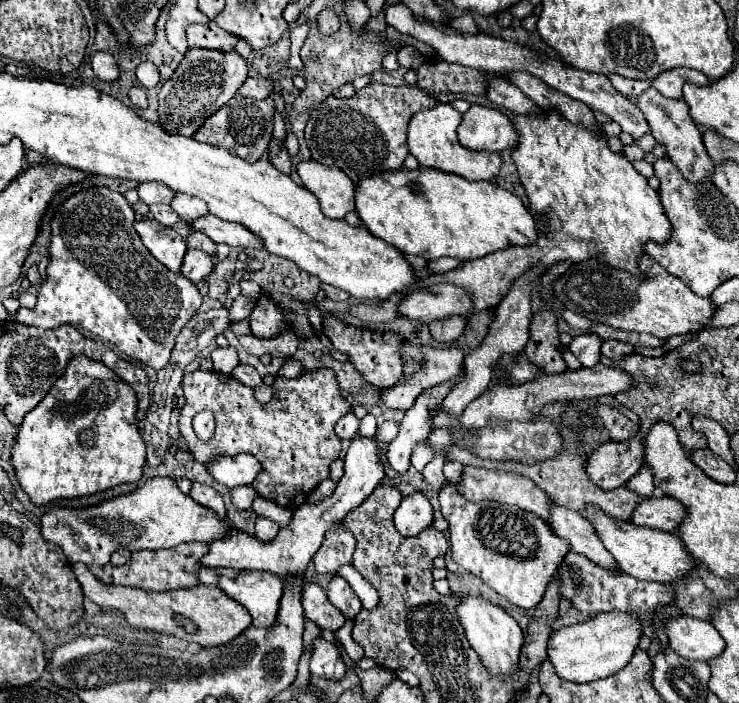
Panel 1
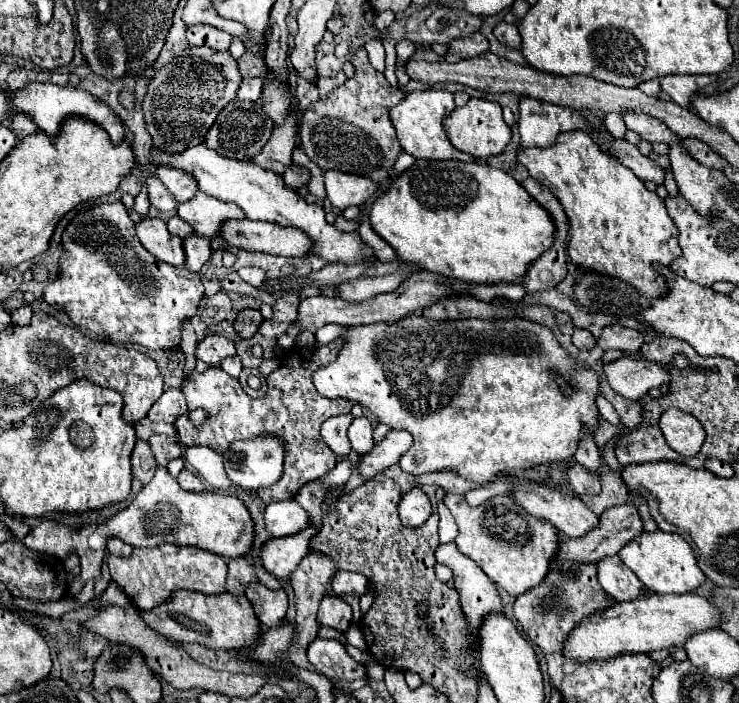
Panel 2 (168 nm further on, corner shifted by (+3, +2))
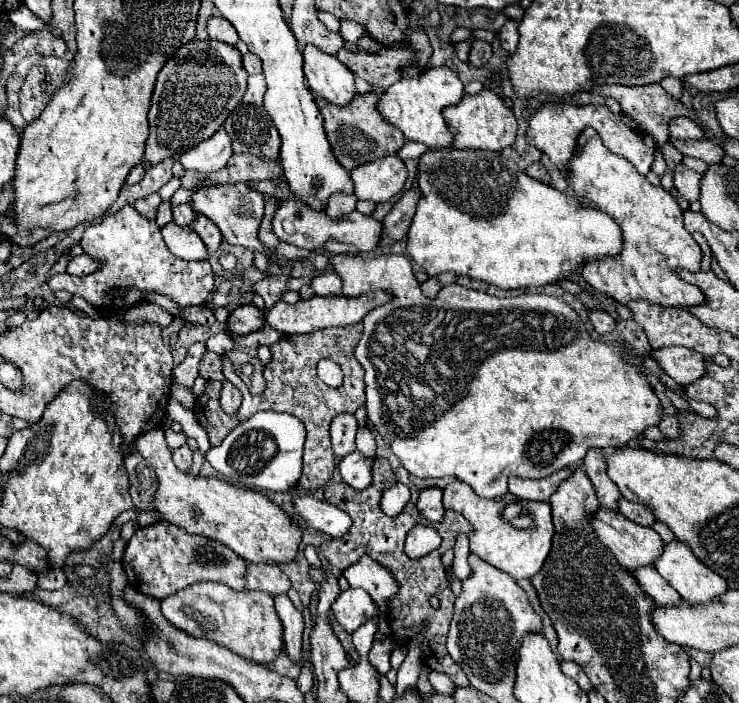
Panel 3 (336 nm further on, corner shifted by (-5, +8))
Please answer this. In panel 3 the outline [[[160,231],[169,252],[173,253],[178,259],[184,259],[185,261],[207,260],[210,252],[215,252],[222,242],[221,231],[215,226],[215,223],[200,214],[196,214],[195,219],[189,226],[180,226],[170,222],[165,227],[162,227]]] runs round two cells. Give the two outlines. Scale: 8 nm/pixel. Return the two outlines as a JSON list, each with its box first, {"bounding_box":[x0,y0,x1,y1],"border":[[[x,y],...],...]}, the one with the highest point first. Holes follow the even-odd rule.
[{"bounding_box":[189,214,222,252],"border":[[[196,214],[192,224],[189,227],[201,237],[208,251],[215,252],[222,242],[221,231],[215,226],[211,219],[205,218],[204,215]]]},{"bounding_box":[160,222,210,261],"border":[[[170,222],[160,231],[169,252],[173,253],[178,259],[191,261],[209,258],[210,251],[208,251],[205,243],[188,225],[180,226]]]}]

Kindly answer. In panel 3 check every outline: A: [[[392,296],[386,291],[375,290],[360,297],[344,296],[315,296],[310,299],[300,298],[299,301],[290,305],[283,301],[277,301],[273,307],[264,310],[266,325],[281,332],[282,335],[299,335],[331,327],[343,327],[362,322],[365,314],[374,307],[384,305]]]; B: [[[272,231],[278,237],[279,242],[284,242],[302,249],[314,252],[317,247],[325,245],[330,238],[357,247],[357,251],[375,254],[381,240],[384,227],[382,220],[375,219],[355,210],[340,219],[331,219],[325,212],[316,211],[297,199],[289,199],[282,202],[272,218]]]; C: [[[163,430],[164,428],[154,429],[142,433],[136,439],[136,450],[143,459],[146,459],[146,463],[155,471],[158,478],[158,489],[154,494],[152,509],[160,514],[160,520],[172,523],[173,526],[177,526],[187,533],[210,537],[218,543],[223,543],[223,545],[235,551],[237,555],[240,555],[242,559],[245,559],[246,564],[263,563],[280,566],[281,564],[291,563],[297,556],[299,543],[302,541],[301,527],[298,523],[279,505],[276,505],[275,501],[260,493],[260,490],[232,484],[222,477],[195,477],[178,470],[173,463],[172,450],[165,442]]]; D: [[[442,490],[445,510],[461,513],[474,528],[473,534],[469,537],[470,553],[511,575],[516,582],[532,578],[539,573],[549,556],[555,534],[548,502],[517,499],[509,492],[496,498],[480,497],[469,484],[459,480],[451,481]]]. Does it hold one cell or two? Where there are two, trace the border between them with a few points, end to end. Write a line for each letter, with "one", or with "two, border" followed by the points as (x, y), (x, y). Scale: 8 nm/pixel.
A: one
B: one
C: one
D: one

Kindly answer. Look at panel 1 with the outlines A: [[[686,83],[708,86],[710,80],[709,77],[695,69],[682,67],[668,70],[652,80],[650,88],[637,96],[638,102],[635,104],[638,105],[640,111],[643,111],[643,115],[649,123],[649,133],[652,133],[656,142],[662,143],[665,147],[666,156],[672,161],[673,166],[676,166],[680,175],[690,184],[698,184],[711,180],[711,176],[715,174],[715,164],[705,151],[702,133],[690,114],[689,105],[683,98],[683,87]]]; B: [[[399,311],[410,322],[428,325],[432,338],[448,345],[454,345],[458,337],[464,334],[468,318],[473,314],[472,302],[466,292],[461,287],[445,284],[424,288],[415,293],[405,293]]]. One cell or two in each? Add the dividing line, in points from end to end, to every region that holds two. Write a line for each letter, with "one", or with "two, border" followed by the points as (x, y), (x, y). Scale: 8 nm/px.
A: two, border (651, 86), (665, 96), (682, 98)
B: two, border (467, 318), (453, 315), (440, 320), (432, 320), (427, 324)

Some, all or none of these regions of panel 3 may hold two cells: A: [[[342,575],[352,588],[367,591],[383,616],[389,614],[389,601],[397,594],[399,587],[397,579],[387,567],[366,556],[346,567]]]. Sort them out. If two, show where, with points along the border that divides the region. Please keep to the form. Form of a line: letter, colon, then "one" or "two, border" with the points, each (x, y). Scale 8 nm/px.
A: one

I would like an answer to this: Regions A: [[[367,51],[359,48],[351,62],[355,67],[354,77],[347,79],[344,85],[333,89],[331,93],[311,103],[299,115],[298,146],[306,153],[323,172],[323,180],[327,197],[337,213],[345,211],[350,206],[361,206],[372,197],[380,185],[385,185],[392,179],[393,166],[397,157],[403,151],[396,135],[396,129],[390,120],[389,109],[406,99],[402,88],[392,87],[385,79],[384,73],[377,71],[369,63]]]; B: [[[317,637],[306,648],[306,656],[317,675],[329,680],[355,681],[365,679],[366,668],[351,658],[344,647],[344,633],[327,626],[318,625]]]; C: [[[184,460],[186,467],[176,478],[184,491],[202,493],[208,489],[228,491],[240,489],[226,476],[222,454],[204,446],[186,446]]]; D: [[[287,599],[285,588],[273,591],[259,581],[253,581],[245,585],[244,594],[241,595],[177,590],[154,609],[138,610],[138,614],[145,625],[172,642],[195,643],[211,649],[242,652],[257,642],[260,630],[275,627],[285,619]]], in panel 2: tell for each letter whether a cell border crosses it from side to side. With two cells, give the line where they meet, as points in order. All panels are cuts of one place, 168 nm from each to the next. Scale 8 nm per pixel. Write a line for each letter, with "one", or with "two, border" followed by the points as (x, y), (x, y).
A: two, border (323, 173), (328, 169), (351, 172), (367, 176), (378, 186)
B: two, border (318, 636), (321, 638), (334, 638), (344, 643)
C: two, border (186, 466), (189, 466), (207, 487)
D: two, border (244, 593), (258, 623), (263, 628)

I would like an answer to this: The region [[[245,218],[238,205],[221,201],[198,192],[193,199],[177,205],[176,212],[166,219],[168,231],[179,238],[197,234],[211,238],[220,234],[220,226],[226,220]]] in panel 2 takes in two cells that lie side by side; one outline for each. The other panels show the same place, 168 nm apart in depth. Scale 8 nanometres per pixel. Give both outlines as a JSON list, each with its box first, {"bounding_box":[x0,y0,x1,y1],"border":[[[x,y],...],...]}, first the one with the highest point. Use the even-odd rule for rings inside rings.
[{"bounding_box":[175,192,245,238],"border":[[[200,192],[193,199],[178,204],[175,213],[193,226],[198,237],[206,238],[218,236],[224,221],[245,218],[245,212],[238,205]]]},{"bounding_box":[166,213,195,239],"border":[[[176,213],[167,217],[166,224],[168,231],[179,238],[184,239],[195,234],[193,226],[189,225],[184,219],[179,218]]]}]

